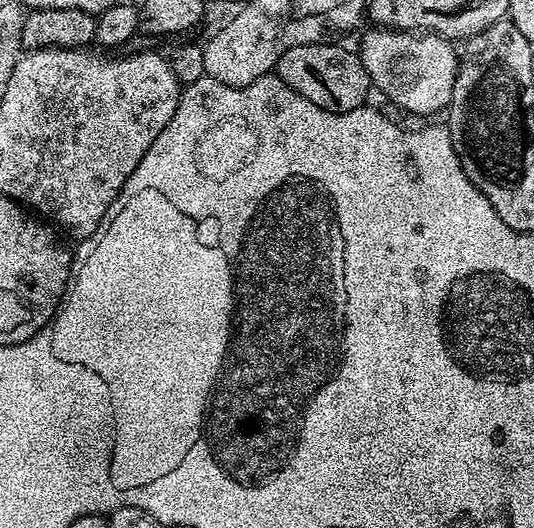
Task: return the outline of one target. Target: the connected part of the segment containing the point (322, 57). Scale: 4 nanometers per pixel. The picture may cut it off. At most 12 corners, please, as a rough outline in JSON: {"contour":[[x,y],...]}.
{"contour":[[330,41],[294,46],[274,74],[340,115],[373,88],[358,54]]}

